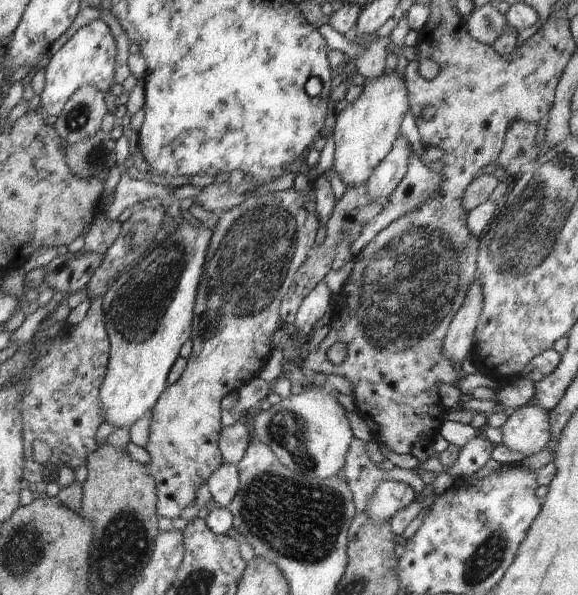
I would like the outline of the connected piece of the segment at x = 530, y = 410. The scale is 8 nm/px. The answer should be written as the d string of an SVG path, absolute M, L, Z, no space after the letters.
M530 401L509 411L509 418L501 426L503 444L512 451L520 451L528 457L547 447L552 439L550 428L549 411Z

